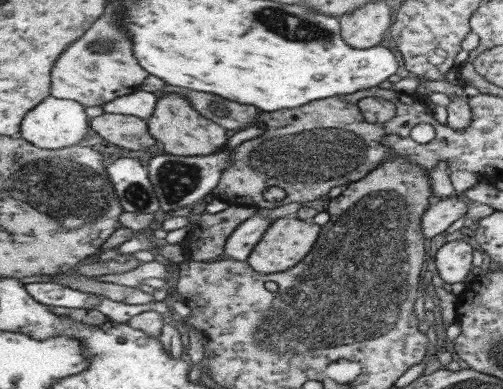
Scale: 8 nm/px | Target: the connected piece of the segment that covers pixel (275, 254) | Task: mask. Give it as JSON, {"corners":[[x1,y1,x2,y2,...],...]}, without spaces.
{"corners":[[282,218,276,220,270,226,262,238,262,242,256,246,252,252,249,263,262,274,274,274,276,272,286,272,290,268,301,264,302,260,310,254,312,247,318,242,318,236,322,235,322,226,314,222,304,222,296,218]]}

